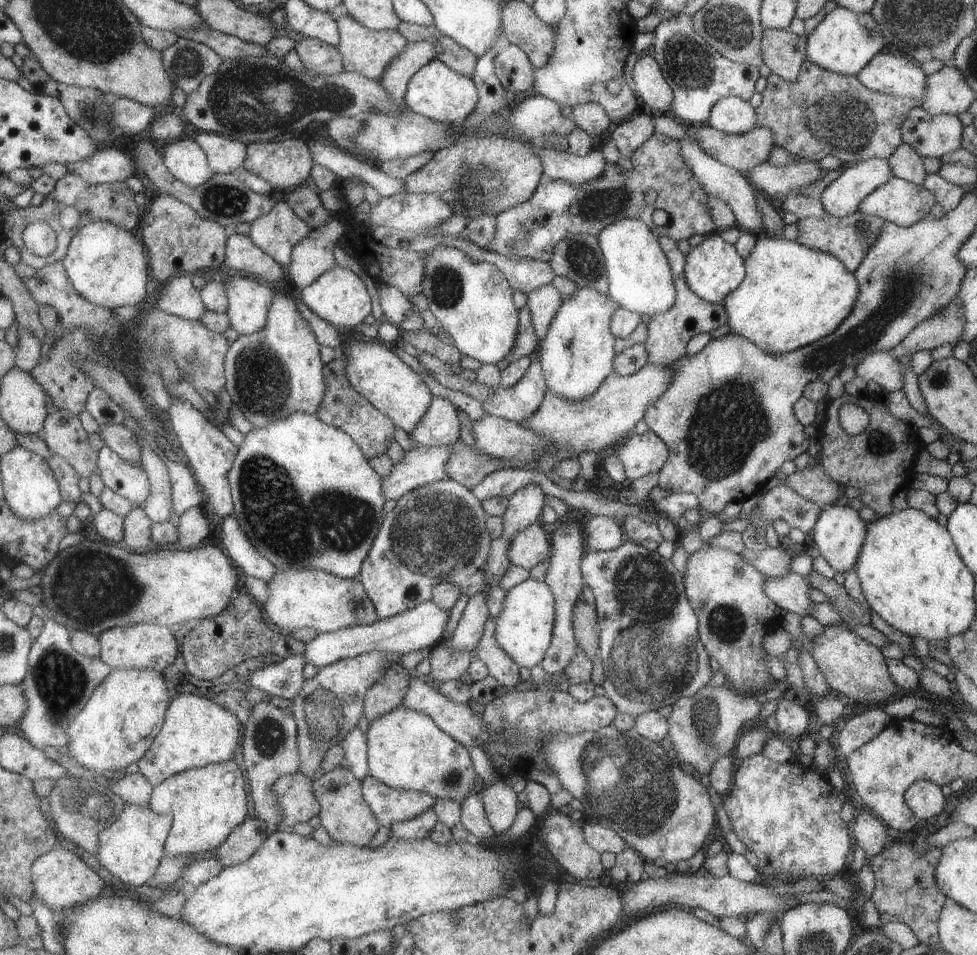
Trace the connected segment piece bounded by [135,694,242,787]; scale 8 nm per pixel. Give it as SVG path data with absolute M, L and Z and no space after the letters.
M181 694L168 704L164 721L147 752L136 760L138 771L154 787L172 774L232 759L241 732L233 713L193 694Z

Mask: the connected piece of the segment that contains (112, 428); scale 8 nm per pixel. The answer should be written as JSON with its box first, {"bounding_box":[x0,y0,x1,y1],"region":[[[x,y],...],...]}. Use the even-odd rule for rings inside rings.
{"bounding_box":[96,424,140,462],"region":[[[106,424],[96,430],[103,444],[126,461],[140,462],[140,446],[133,433],[123,424]]]}

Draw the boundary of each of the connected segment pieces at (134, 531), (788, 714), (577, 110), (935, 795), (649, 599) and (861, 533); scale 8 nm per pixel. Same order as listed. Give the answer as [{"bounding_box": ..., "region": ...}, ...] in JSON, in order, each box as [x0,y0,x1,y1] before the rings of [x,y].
[{"bounding_box":[122,505,153,552],"region":[[[139,505],[129,509],[122,518],[122,539],[131,551],[145,552],[153,547],[150,528],[152,522]]]},{"bounding_box":[774,694,809,739],"region":[[[789,694],[776,699],[774,717],[779,736],[796,739],[803,733],[807,733],[809,714],[806,707],[789,696]]]},{"bounding_box":[571,102,612,138],"region":[[[586,102],[571,107],[571,118],[591,138],[607,135],[612,127],[607,113],[597,103]]]},{"bounding_box":[903,781,943,819],"region":[[[915,781],[903,793],[907,808],[918,819],[931,818],[943,810],[941,787],[931,781]]]},{"bounding_box":[580,540,714,718],"region":[[[624,540],[617,548],[610,551],[587,551],[582,556],[580,571],[587,587],[591,588],[594,595],[593,608],[597,617],[598,635],[598,660],[603,669],[602,688],[604,695],[618,710],[619,713],[630,714],[635,718],[639,713],[659,710],[662,706],[672,706],[679,697],[691,696],[698,688],[709,682],[709,678],[714,673],[708,659],[708,652],[702,645],[698,637],[698,620],[687,600],[682,583],[682,574],[673,566],[670,559],[663,559],[657,551],[649,551],[640,543]]]},{"bounding_box":[811,505,866,572],"region":[[[829,505],[819,513],[812,530],[811,538],[819,550],[819,554],[835,572],[853,569],[858,557],[859,547],[866,533],[866,523],[859,519],[857,511],[847,505]]]}]

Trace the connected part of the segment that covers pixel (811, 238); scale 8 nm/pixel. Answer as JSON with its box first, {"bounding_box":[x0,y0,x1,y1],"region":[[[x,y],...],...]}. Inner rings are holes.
{"bounding_box":[795,210,884,273],"region":[[[859,210],[846,217],[834,217],[825,213],[821,218],[807,217],[797,220],[798,234],[795,241],[804,247],[835,257],[844,264],[847,272],[852,273],[878,239],[884,222],[880,216],[868,215]]]}

